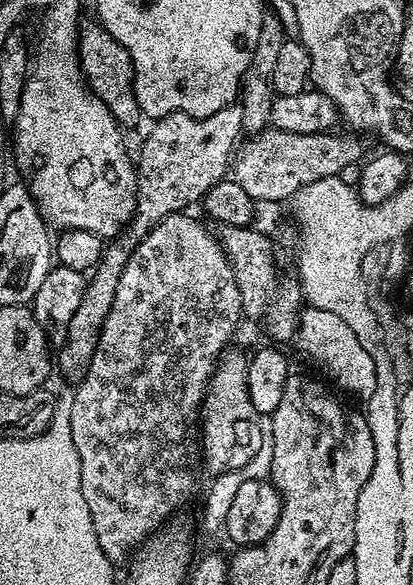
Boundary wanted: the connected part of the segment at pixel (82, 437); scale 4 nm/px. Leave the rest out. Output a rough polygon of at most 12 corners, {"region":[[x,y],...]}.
{"region":[[176,212],[130,254],[68,404],[82,498],[127,561],[196,488],[244,310]]}

